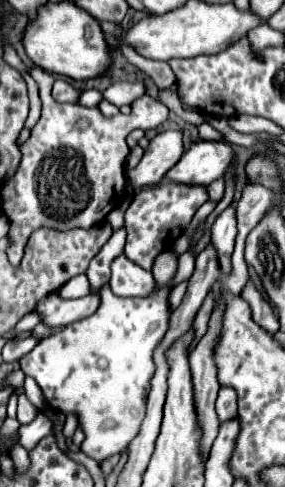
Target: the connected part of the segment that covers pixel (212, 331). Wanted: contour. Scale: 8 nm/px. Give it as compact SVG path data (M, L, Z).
M219 301L219 305L215 305L211 319L209 319L207 333L199 339L199 343L191 351L191 361L189 361L191 373L193 373L193 387L195 387L195 407L197 407L199 421L201 421L201 427L203 427L201 447L203 447L205 455L209 453L211 443L217 437L217 429L219 429L219 419L217 419L217 413L215 413L215 397L217 397L217 391L219 391L219 383L217 383L217 365L215 365L215 351L213 349L215 349L215 343L219 341L219 337L221 337L221 331L223 331L221 327L223 327L223 301Z

